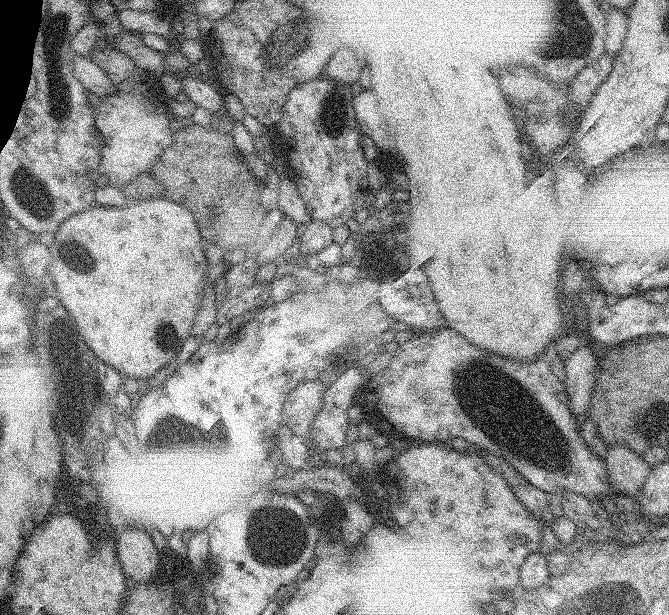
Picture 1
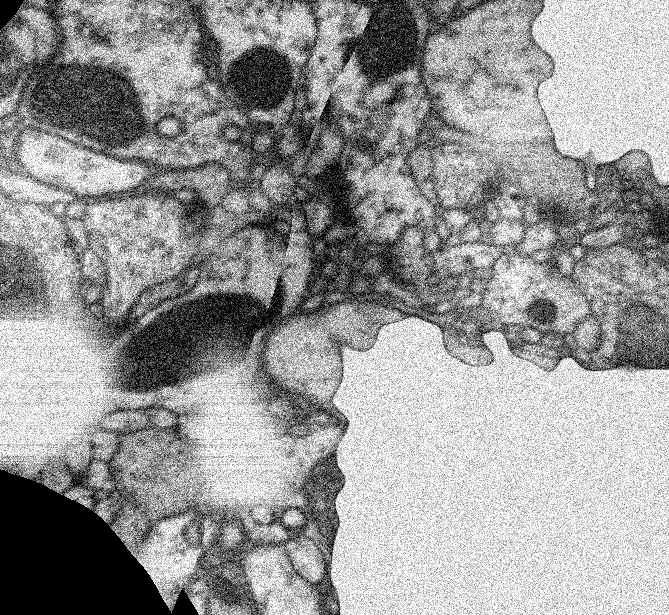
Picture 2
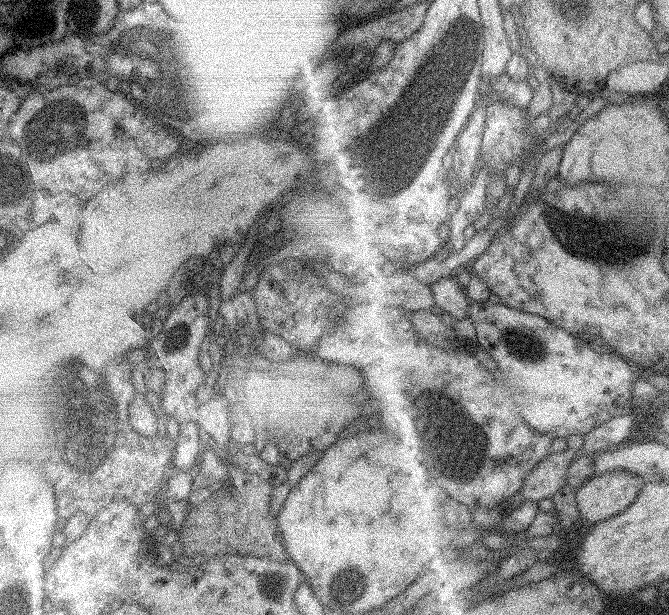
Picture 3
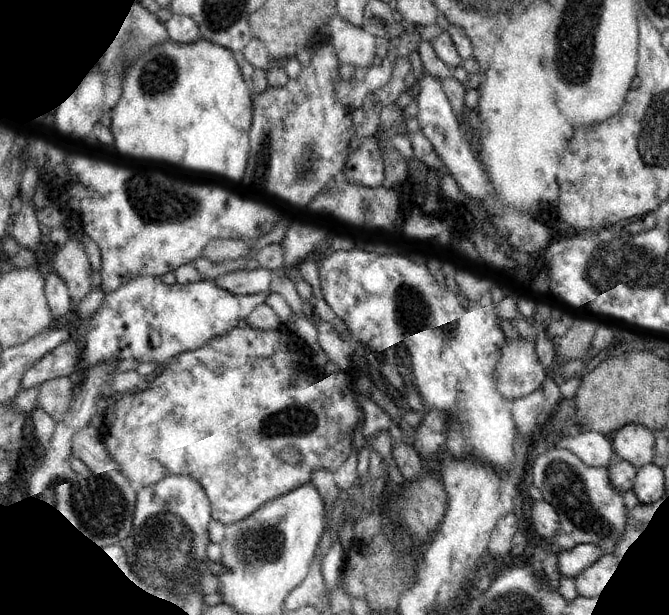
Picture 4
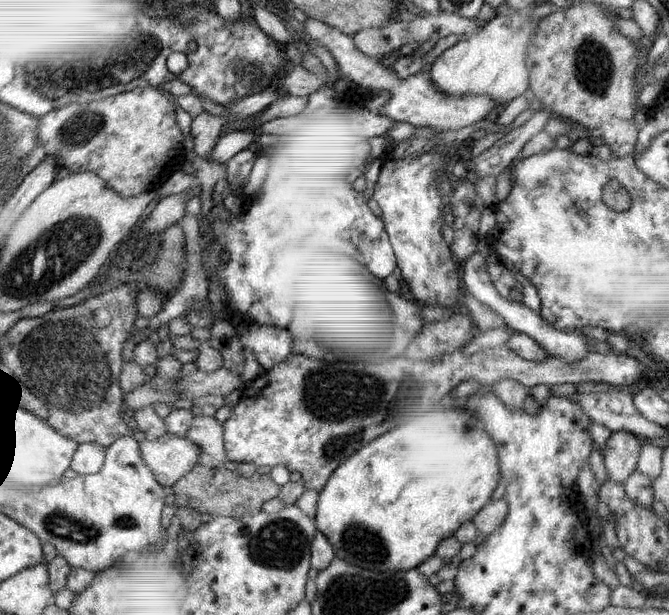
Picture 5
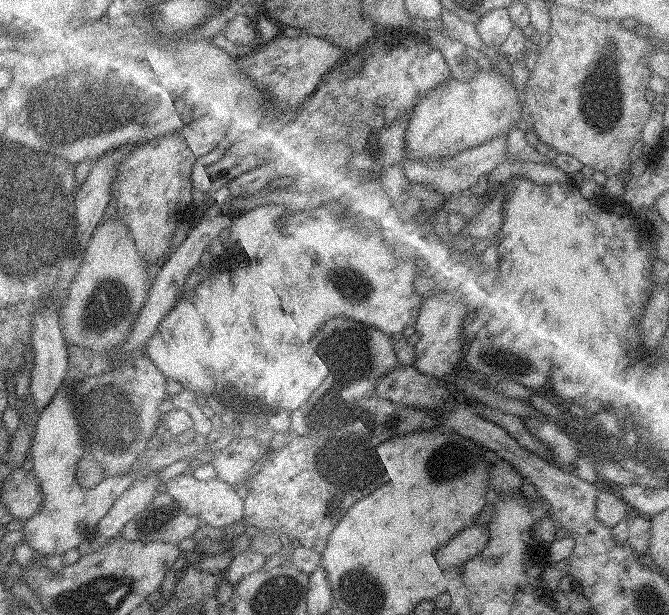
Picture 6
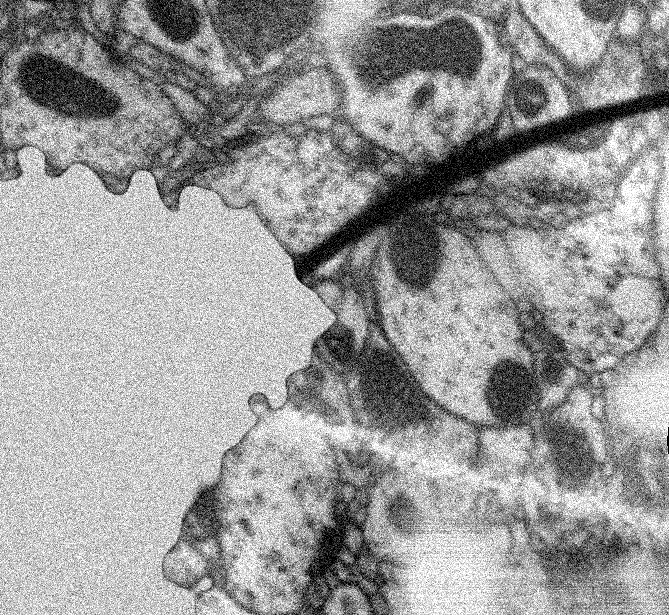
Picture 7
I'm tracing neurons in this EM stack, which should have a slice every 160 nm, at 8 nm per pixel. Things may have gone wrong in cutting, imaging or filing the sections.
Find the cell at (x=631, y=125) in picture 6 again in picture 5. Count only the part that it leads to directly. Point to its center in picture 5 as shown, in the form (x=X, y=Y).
(x=578, y=68)

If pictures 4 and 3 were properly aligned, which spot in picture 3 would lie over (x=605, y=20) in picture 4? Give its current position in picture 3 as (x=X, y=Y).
(x=40, y=274)

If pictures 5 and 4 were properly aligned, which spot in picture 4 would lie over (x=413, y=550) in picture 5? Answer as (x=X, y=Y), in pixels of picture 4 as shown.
(x=133, y=125)

